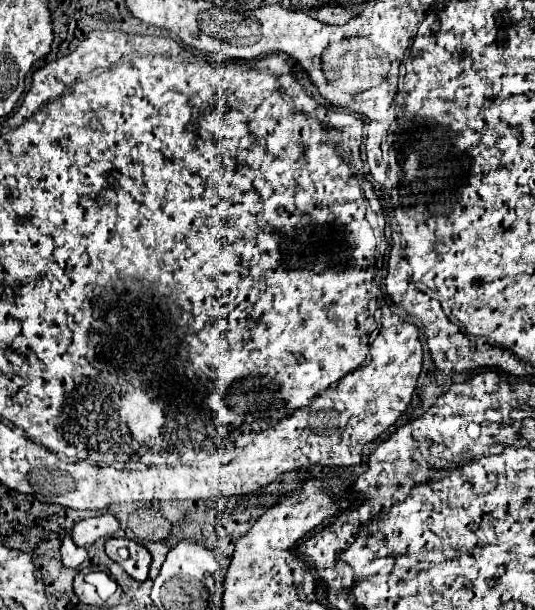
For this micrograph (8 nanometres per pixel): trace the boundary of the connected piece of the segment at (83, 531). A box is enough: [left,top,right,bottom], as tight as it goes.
[72,514,120,548]

